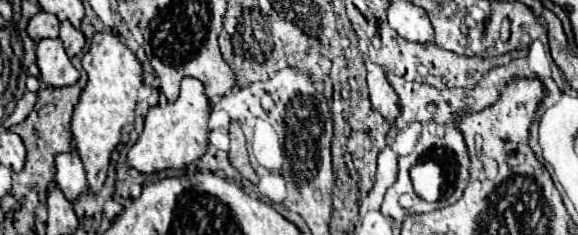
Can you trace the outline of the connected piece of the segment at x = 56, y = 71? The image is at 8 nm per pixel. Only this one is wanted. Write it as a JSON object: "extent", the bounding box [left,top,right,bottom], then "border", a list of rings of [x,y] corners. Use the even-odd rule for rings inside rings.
{"extent":[38,39,80,87],"border":[[[42,39],[38,43],[38,67],[40,67],[40,79],[50,87],[64,87],[72,85],[72,81],[78,81],[80,73],[72,65],[70,57],[64,51],[62,39]]]}

